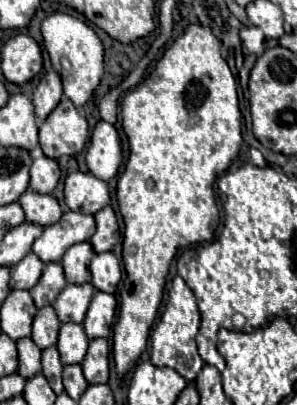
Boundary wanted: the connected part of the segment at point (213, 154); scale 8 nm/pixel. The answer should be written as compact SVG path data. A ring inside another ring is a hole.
M200 24L188 26L184 34L178 36L170 48L166 48L156 68L122 100L122 128L128 138L130 156L116 186L118 210L124 220L122 262L126 270L124 288L120 290L120 312L112 338L112 356L118 378L124 378L146 350L172 258L180 248L214 238L220 224L214 182L240 152L241 126L242 114L238 108L235 77L220 54L218 38L210 28Z

